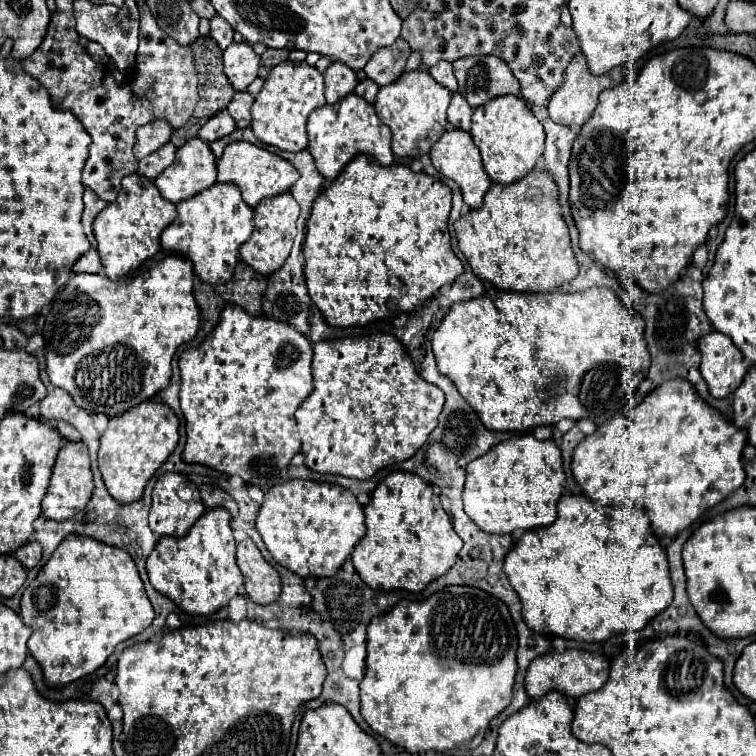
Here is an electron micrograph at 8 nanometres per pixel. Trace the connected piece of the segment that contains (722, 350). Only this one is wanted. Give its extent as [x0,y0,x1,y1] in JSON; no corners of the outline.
[699,330,749,398]

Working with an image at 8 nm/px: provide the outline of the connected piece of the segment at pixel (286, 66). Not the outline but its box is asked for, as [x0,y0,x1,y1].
[251,62,325,152]

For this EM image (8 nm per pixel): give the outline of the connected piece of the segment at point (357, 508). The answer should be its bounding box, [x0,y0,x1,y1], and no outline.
[257,480,365,578]

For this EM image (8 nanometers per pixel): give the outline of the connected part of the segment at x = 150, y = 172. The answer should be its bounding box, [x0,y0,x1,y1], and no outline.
[139,142,177,178]

